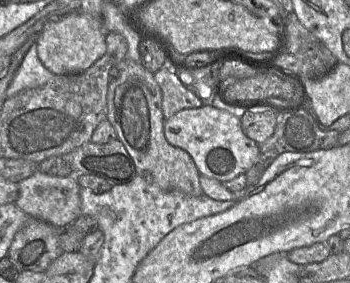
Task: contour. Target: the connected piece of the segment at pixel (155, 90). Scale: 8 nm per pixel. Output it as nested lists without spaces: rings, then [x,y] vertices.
[[[127,58],[116,66],[119,66],[119,75],[108,85],[106,115],[117,139],[132,158],[137,175],[163,190],[177,190],[196,197],[203,195],[200,173],[192,157],[185,150],[171,145],[165,138],[162,92],[154,74],[142,63]]]

